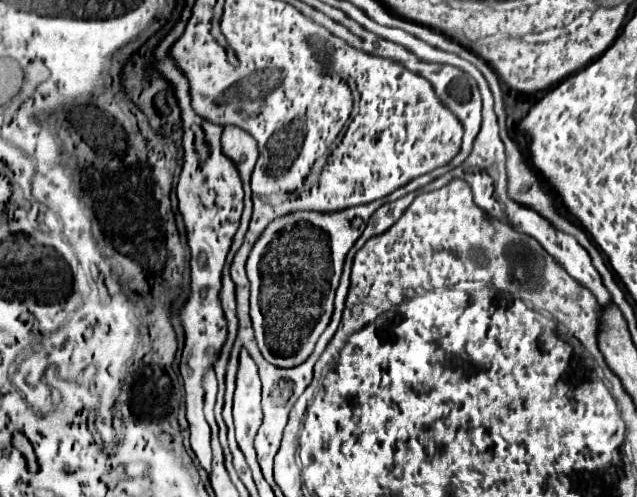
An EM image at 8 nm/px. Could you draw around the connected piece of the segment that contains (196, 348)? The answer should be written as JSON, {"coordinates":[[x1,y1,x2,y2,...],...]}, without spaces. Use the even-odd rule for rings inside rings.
{"coordinates":[[178,97,182,109,182,125,184,125,184,167,180,173,180,181,176,187,178,207,186,223,188,243,190,243,191,284,190,297,180,313,184,331,186,331,186,347,182,351,180,373,186,389,186,419,190,423,190,441,210,441,210,429,204,419,204,387,202,381,206,373,214,367,228,335,226,317,220,304,220,289,222,289,222,269,226,263,226,255,232,245,232,237,238,231,240,215,244,207,244,191,236,165,222,153,220,135,222,125,210,123,204,117,196,115,190,103,190,97],[200,123,206,133,206,141,210,141,212,151,206,163,198,161,198,153,194,149,194,133,192,125]]}

